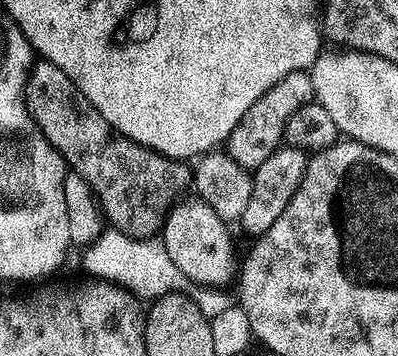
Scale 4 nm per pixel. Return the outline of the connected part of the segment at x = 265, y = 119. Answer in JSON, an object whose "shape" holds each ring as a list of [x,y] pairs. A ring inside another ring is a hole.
{"shape":[[[307,72],[285,74],[285,78],[277,82],[277,86],[269,86],[269,90],[265,90],[265,94],[261,94],[261,98],[257,98],[257,102],[253,102],[249,110],[245,110],[245,118],[241,118],[241,122],[233,126],[233,134],[229,134],[225,151],[241,167],[248,170],[259,168],[261,162],[265,162],[265,158],[269,158],[269,154],[276,152],[283,144],[283,130],[285,122],[289,122],[289,114],[312,103],[314,98],[313,82]]]}

